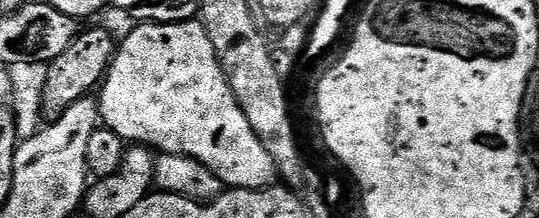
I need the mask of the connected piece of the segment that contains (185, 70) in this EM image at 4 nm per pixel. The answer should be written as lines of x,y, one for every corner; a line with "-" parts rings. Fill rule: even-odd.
198,19
179,24
140,23
118,45
111,67
97,92
102,123
125,142
169,156
189,156
205,166
227,188
269,188
276,183
275,163
249,126
227,76
221,70
213,42

